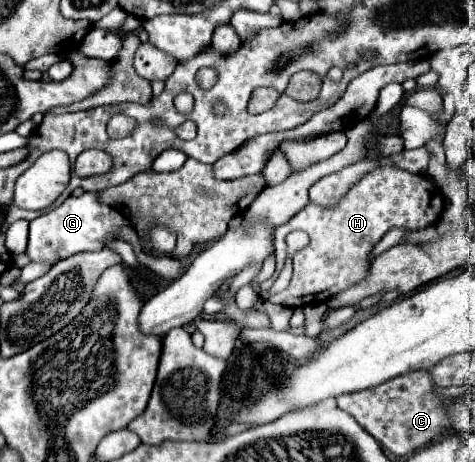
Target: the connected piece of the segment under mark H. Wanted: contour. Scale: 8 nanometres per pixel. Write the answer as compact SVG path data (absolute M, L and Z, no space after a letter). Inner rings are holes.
M379 165L377 169L365 173L335 207L309 203L285 225L275 229L273 245L277 249L277 269L273 277L259 283L261 299L269 299L271 303L285 307L309 305L309 299L323 301L363 281L363 277L369 273L369 255L373 247L391 227L425 229L441 217L443 197L433 195L433 191L435 187L425 175L409 175L409 171L403 171L395 165ZM293 231L305 231L309 235L309 243L303 249L289 253L285 237ZM287 259L293 263L291 283L283 293L269 295L269 287L277 279Z

